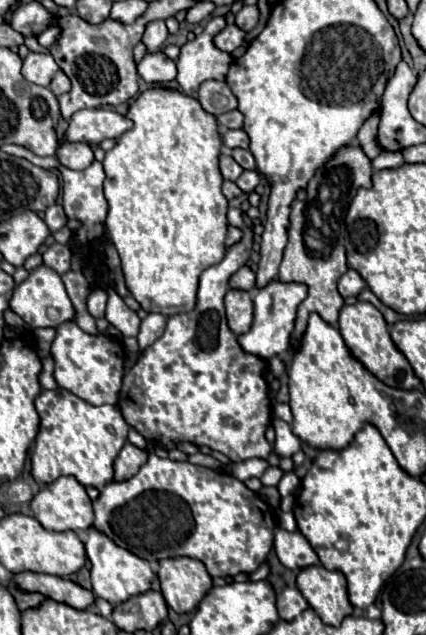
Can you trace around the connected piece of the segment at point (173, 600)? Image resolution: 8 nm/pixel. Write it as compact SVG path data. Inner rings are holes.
M165 558L157 570L161 582L161 594L169 608L177 614L197 608L205 592L211 588L211 576L195 558Z

